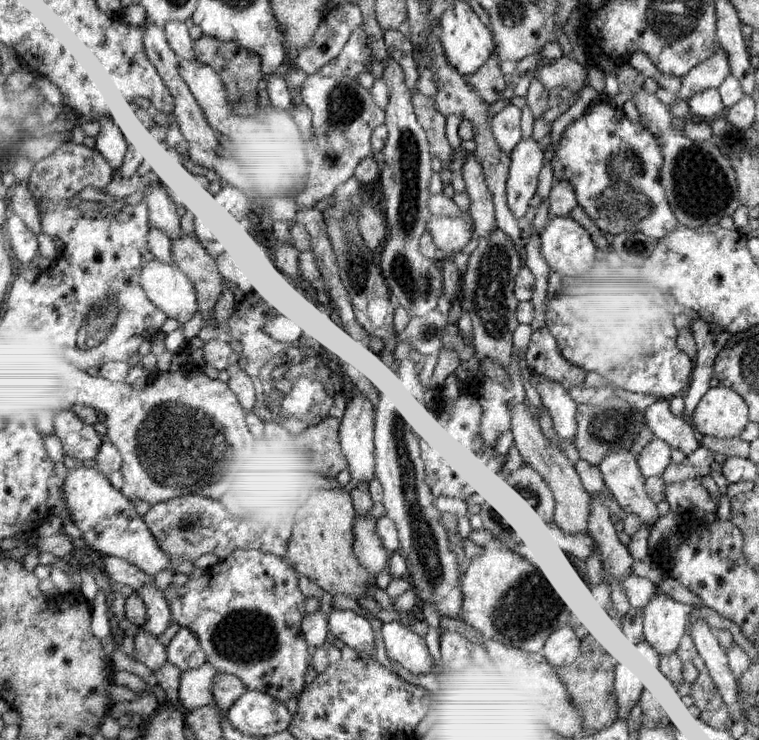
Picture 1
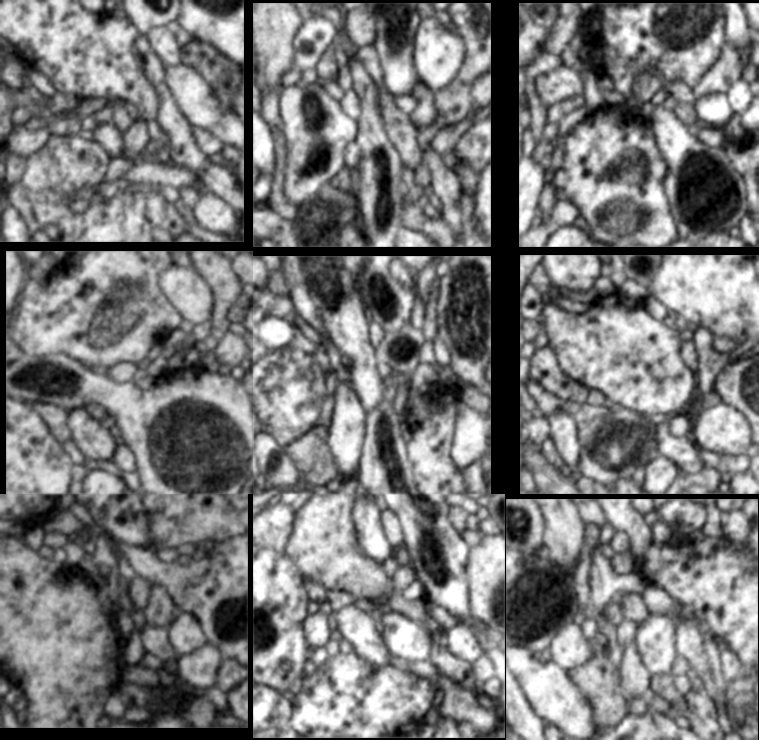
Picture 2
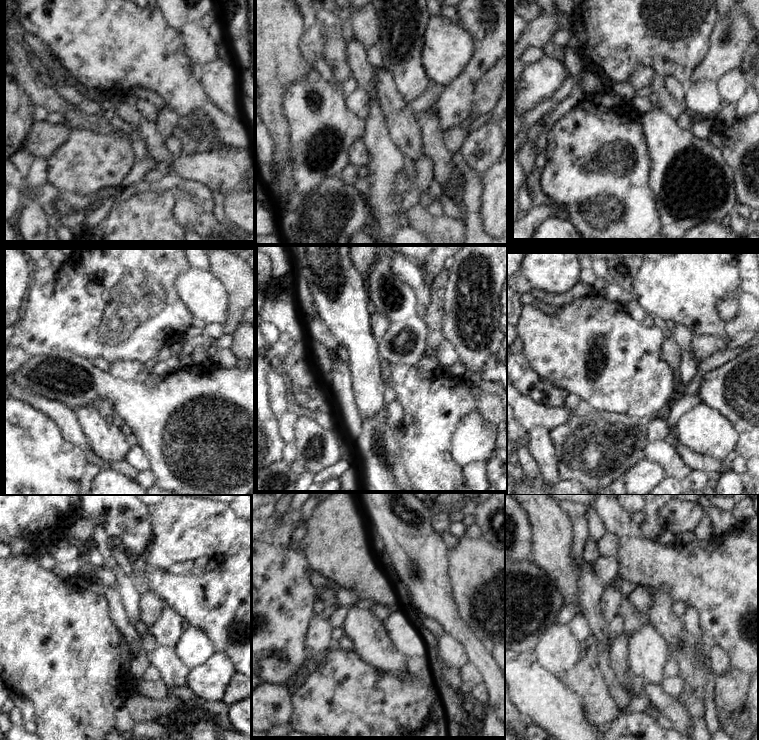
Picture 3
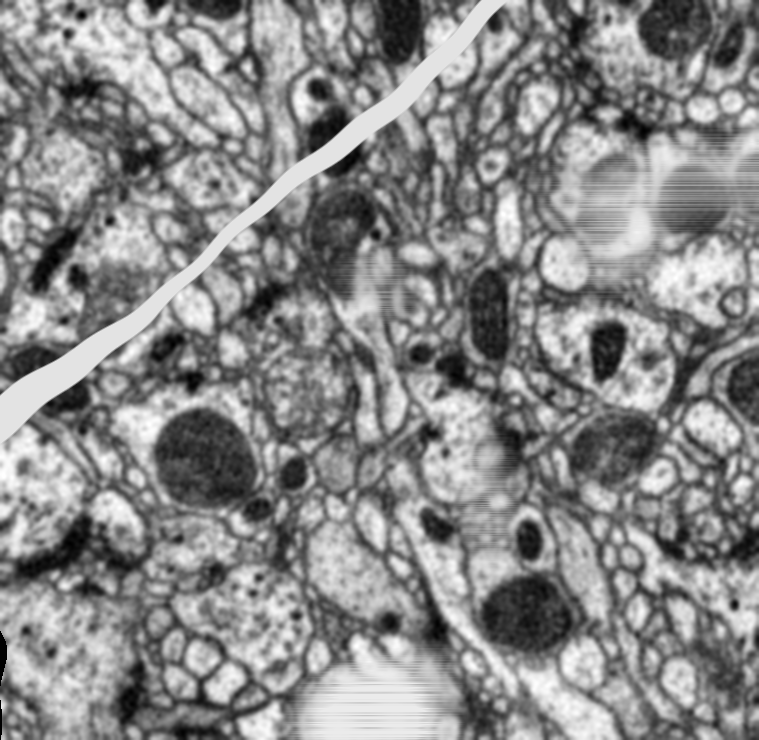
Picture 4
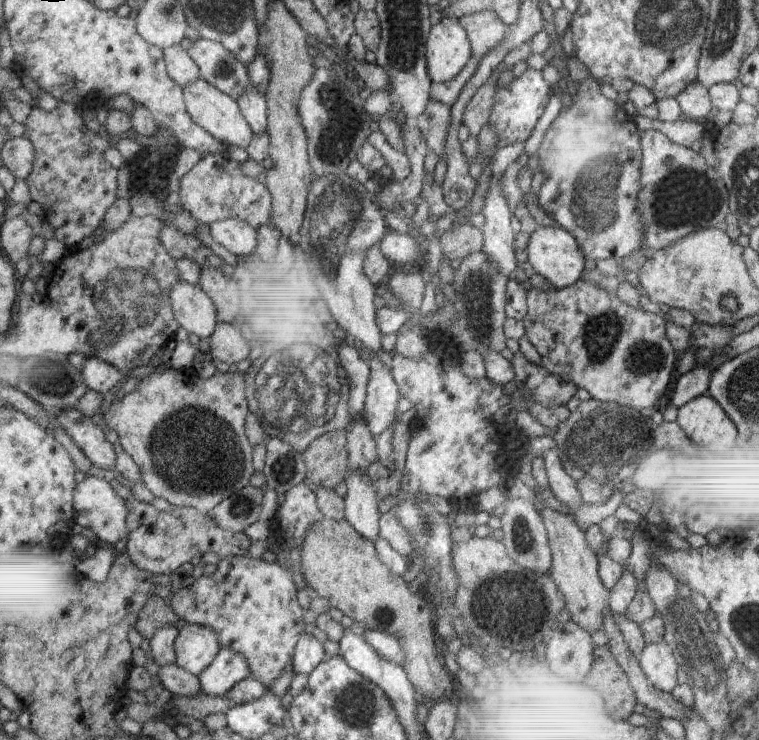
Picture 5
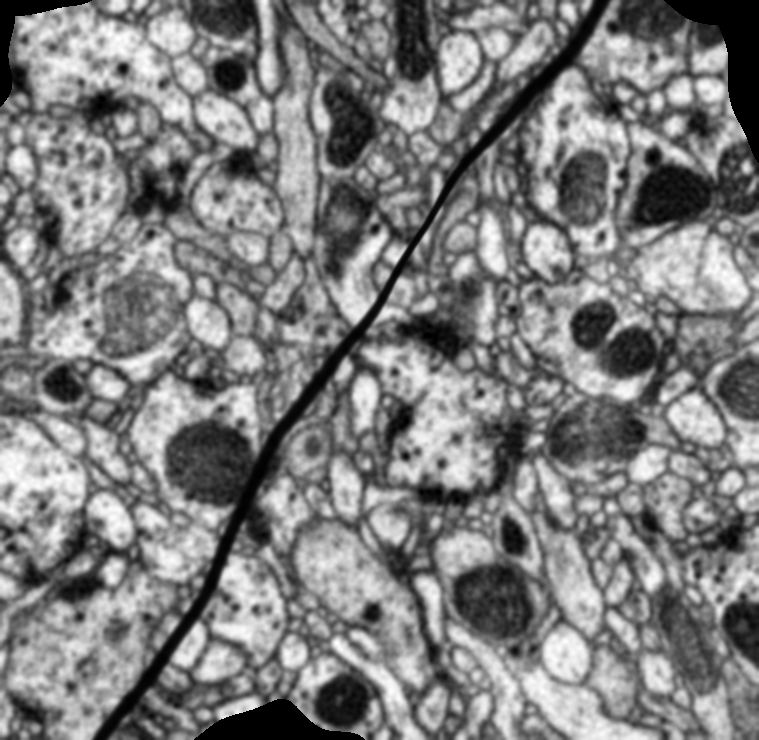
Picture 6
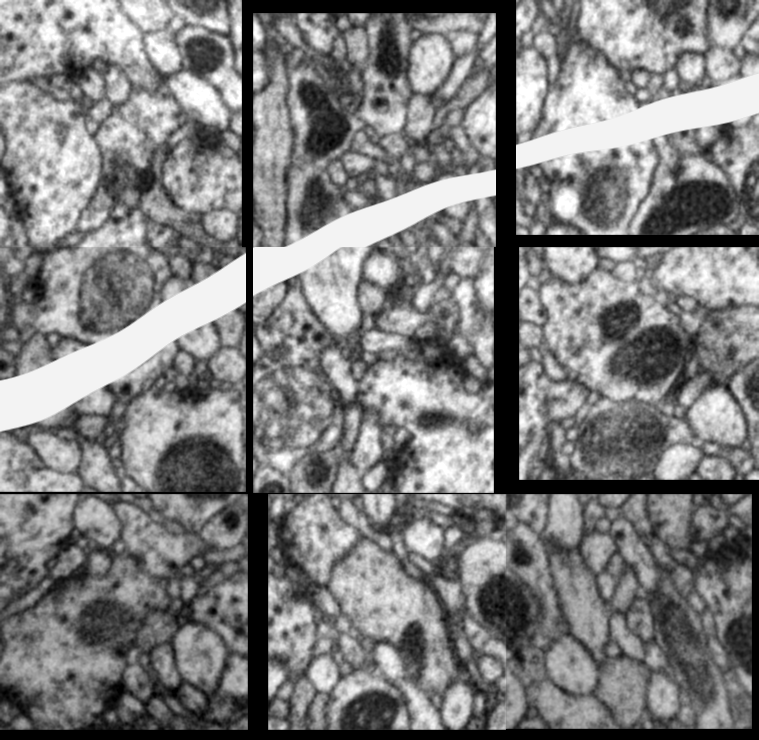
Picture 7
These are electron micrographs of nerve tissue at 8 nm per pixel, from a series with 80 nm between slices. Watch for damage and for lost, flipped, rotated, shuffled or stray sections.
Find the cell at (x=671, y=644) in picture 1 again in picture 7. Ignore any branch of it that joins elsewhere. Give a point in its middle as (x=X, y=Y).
(x=663, y=704)

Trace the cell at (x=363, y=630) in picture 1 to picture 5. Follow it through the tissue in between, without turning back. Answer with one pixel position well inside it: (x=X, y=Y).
(x=392, y=679)

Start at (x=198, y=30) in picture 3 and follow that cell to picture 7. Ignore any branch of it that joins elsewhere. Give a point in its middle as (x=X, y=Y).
(x=161, y=47)

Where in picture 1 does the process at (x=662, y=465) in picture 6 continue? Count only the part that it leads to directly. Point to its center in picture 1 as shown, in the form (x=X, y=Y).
(x=655, y=459)

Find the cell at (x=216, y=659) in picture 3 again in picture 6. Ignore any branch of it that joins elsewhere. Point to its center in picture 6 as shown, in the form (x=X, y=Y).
(x=223, y=660)

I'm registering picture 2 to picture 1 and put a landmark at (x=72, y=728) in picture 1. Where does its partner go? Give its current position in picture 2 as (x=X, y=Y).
(x=77, y=705)

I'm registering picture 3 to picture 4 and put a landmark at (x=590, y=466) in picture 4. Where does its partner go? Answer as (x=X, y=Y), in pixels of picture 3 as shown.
(x=575, y=468)

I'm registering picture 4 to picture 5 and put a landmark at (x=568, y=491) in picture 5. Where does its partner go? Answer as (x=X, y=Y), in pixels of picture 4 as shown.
(x=576, y=500)

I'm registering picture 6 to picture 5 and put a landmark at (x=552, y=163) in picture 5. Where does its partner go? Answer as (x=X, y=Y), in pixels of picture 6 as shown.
(x=540, y=155)

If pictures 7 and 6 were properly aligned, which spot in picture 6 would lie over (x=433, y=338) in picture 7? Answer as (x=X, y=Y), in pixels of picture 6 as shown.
(x=430, y=314)

